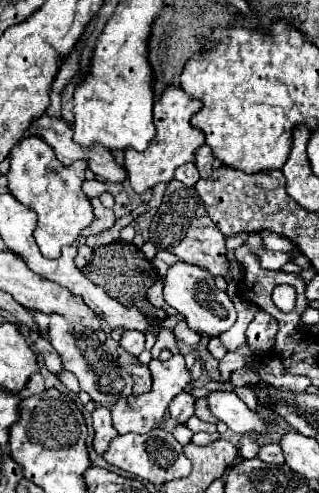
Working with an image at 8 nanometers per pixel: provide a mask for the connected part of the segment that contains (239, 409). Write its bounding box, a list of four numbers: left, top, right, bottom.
[207,392,267,436]

